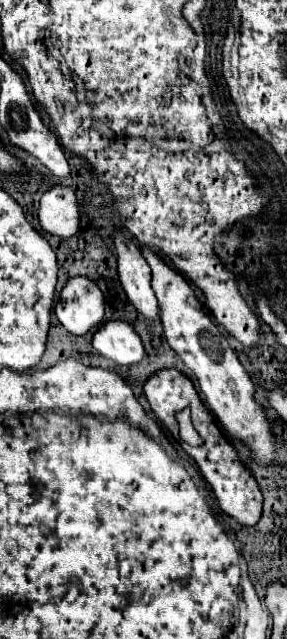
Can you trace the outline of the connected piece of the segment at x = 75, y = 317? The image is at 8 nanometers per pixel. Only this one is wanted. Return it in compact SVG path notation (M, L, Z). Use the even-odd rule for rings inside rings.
M86 276L70 278L58 296L54 312L68 334L88 334L104 320L104 294Z

